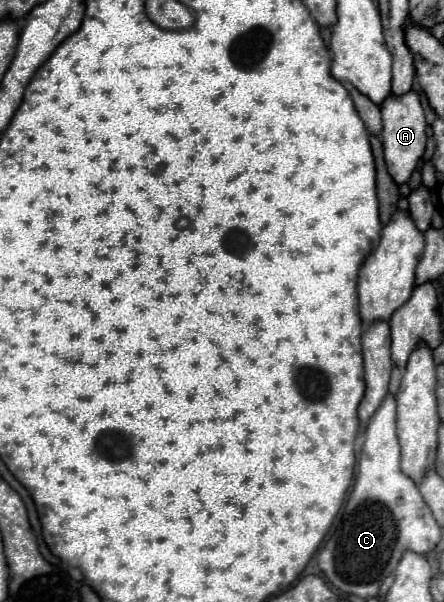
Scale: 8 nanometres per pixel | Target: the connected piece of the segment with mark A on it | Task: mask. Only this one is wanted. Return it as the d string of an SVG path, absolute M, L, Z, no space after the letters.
M414 90L400 94L400 96L390 94L380 104L380 112L382 112L382 122L384 122L380 138L384 144L384 156L386 156L388 172L392 174L396 184L404 184L404 182L408 182L410 174L414 172L414 168L416 168L420 156L424 154L424 148L426 148L427 123L422 104L420 104L420 96Z

